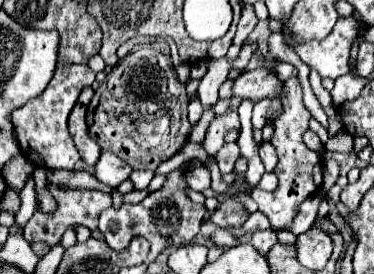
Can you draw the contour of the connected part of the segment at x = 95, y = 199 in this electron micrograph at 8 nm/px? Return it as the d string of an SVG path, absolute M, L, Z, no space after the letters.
M49 184L49 192L57 202L55 212L43 212L41 208L35 208L35 214L31 216L31 220L25 224L25 240L31 244L47 244L47 246L55 246L59 244L63 232L71 226L71 224L83 224L89 230L97 228L97 218L101 214L103 208L111 206L111 194L107 192L95 192L95 190L61 190L55 184Z

